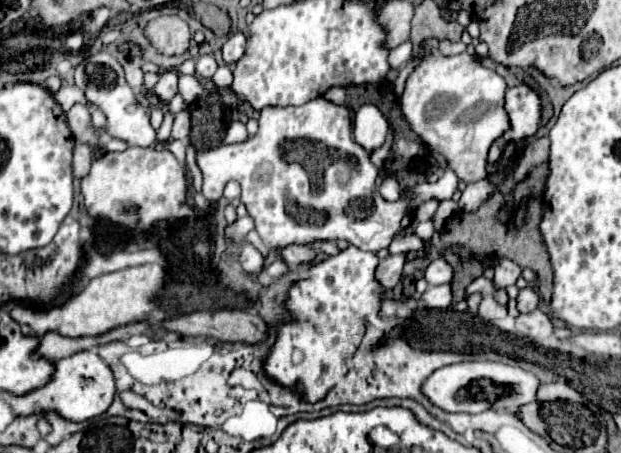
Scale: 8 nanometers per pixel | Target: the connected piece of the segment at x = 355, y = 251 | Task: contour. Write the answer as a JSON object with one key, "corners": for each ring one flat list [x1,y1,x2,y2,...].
{"corners":[[349,246,337,256,329,256,321,262,313,262,307,270,307,278,291,286,287,308,293,312,293,322,281,326,279,338,265,360,265,372,277,384,299,390,307,402,319,402,335,386,335,382,345,376,347,358,353,356,353,352,357,350,363,338,365,316,381,308,381,300,379,300,381,286,375,280,377,262,379,260,375,254,361,252,359,248]]}

